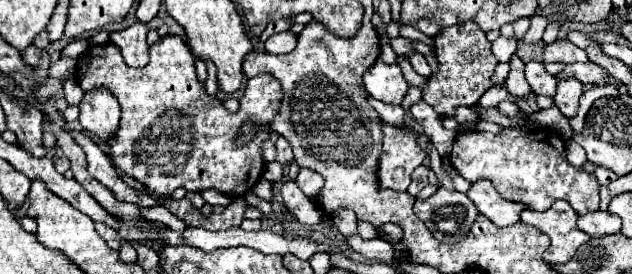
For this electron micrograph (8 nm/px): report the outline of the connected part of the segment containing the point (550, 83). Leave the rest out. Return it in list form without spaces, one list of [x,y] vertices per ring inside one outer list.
[[[530,61],[526,63],[526,79],[532,87],[532,91],[536,95],[546,95],[546,97],[554,97],[556,93],[556,77],[554,75],[548,75],[544,71],[544,65],[538,63],[538,61]]]

